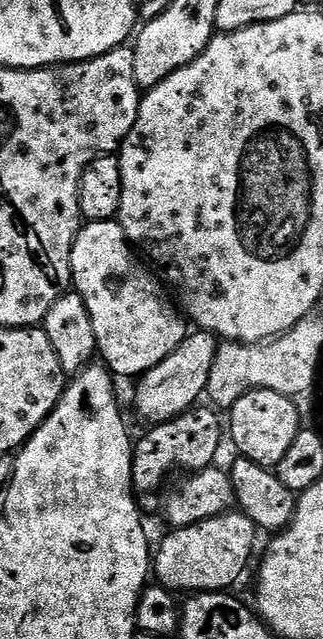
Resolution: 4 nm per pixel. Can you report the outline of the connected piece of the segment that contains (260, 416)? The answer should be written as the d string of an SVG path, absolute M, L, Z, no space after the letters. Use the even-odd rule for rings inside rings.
M252 390L247 396L239 396L227 410L227 434L237 445L236 453L260 466L276 468L303 428L297 404L294 399L270 390Z

